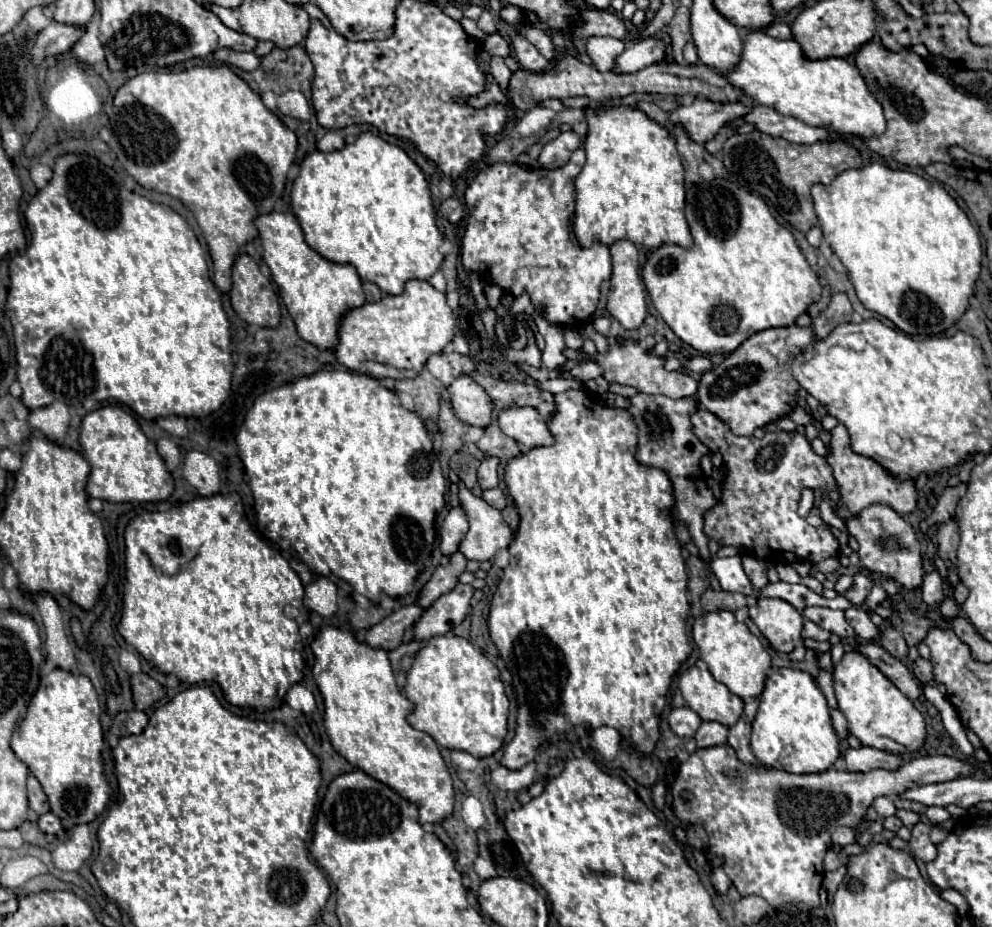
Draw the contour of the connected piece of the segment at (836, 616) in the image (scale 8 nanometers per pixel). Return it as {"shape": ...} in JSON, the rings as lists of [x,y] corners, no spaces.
{"shape":[[[808,607],[804,609],[804,617],[814,621],[828,633],[836,633],[840,639],[846,639],[846,629],[852,629],[844,617],[844,611],[832,611],[826,607]]]}

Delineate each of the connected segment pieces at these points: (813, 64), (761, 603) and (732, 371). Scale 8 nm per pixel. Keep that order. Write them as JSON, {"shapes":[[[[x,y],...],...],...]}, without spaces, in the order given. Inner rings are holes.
{"shapes":[[[[748,31],[742,59],[728,79],[744,89],[752,101],[774,107],[778,113],[796,117],[812,127],[824,127],[836,135],[844,133],[870,139],[886,131],[882,105],[868,89],[858,67],[840,57],[810,61],[802,55],[796,41],[778,41],[762,31]]],[[[758,597],[758,603],[750,607],[750,619],[756,623],[760,633],[770,641],[770,645],[778,653],[790,653],[800,641],[802,641],[802,625],[804,617],[786,601],[782,599],[770,599],[770,597]]],[[[798,325],[754,333],[726,355],[722,363],[700,375],[696,391],[700,407],[722,419],[734,435],[752,435],[754,429],[790,415],[796,407],[796,391],[800,389],[798,381],[792,377],[790,363],[812,345],[812,337],[810,327]]]]}

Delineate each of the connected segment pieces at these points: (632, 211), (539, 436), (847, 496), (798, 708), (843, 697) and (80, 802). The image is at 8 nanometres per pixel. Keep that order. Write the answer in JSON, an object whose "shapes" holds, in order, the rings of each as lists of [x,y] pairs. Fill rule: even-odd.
{"shapes":[[[[630,107],[588,111],[588,127],[584,141],[586,163],[576,177],[574,233],[578,243],[582,247],[590,247],[594,241],[610,245],[626,239],[646,251],[654,251],[662,245],[690,249],[694,241],[684,217],[684,168],[676,151],[676,141],[668,129],[650,121],[640,109]]],[[[512,407],[500,413],[500,429],[516,439],[518,443],[534,449],[548,447],[554,443],[554,437],[544,421],[544,417],[534,407]]],[[[836,425],[830,431],[830,445],[826,449],[826,461],[832,467],[832,475],[834,481],[840,489],[840,497],[842,501],[848,505],[848,509],[858,515],[858,511],[862,511],[864,507],[872,505],[872,503],[884,503],[890,505],[894,511],[898,511],[900,515],[906,515],[910,511],[914,511],[916,507],[916,489],[914,489],[914,481],[896,481],[892,475],[888,475],[878,463],[874,463],[868,457],[856,455],[850,449],[850,437],[844,425]]],[[[778,669],[766,679],[760,707],[752,723],[752,753],[760,763],[788,773],[822,773],[840,757],[838,737],[830,721],[826,697],[814,679],[798,669]]],[[[848,651],[834,667],[834,691],[838,709],[848,721],[850,735],[858,737],[862,745],[888,753],[914,753],[922,749],[926,739],[922,713],[890,679],[886,679],[874,665],[870,665],[862,653]]],[[[62,669],[50,671],[40,681],[38,691],[28,705],[24,721],[18,725],[18,729],[12,735],[12,751],[20,761],[28,765],[30,773],[40,781],[50,801],[50,811],[56,817],[66,819],[74,825],[94,821],[110,801],[112,789],[102,773],[102,755],[100,755],[102,745],[104,739],[102,739],[102,723],[100,723],[100,703],[90,679]]]]}

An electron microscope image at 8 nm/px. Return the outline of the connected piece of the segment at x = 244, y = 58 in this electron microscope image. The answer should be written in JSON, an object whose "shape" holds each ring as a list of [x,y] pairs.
{"shape":[[[230,49],[214,51],[212,57],[218,63],[230,65],[230,67],[236,67],[236,69],[242,69],[242,71],[254,71],[254,67],[258,67],[258,63],[260,63],[260,57],[254,55],[254,53],[236,53],[236,51],[230,51]]]}

